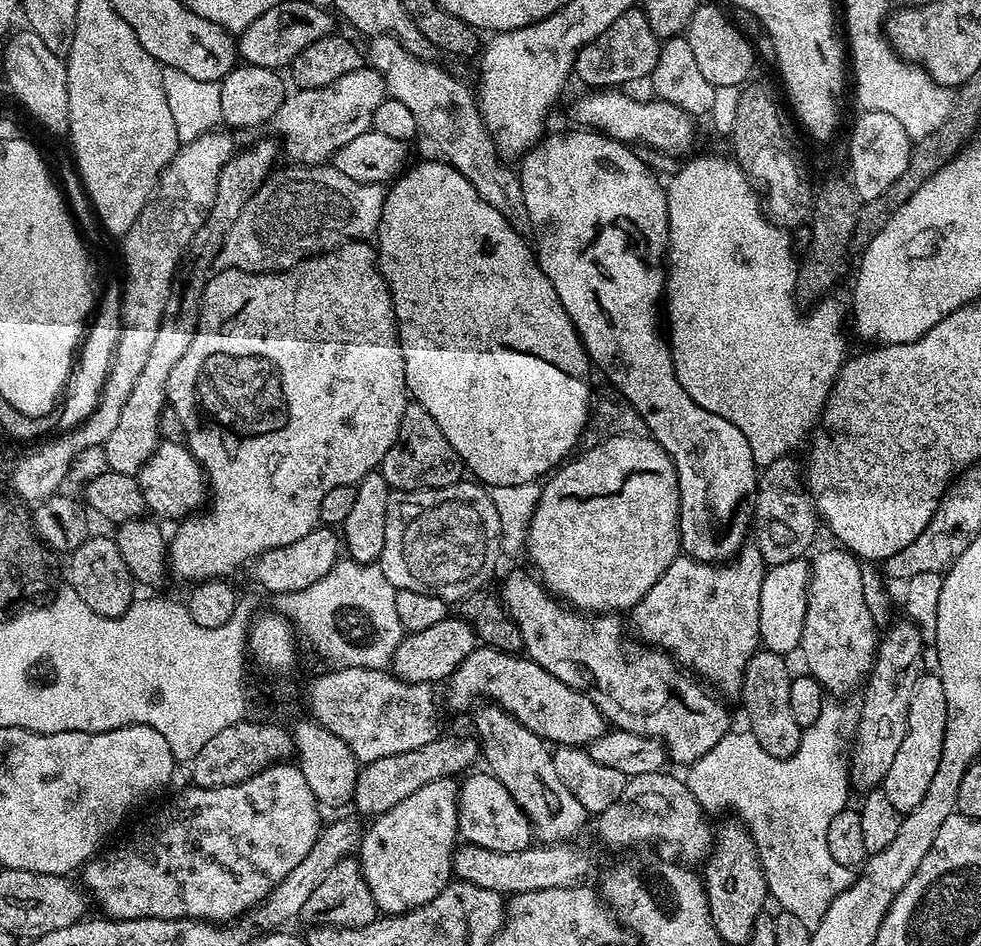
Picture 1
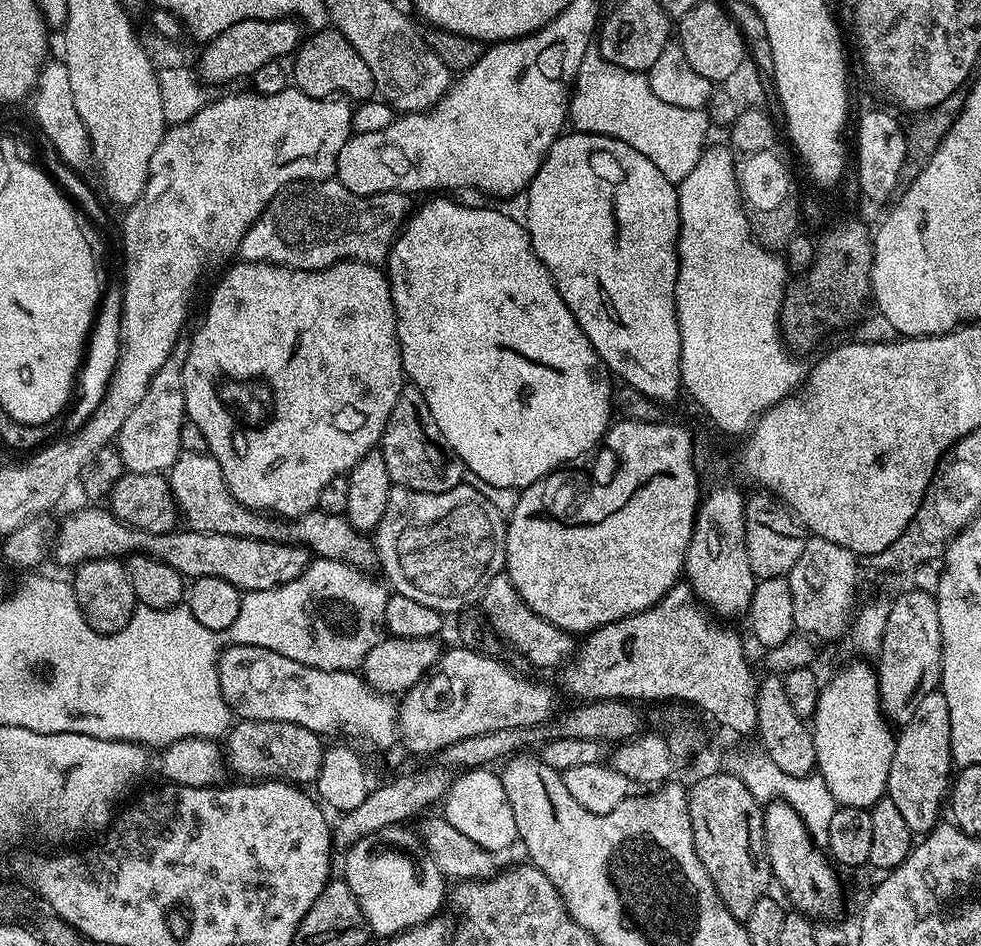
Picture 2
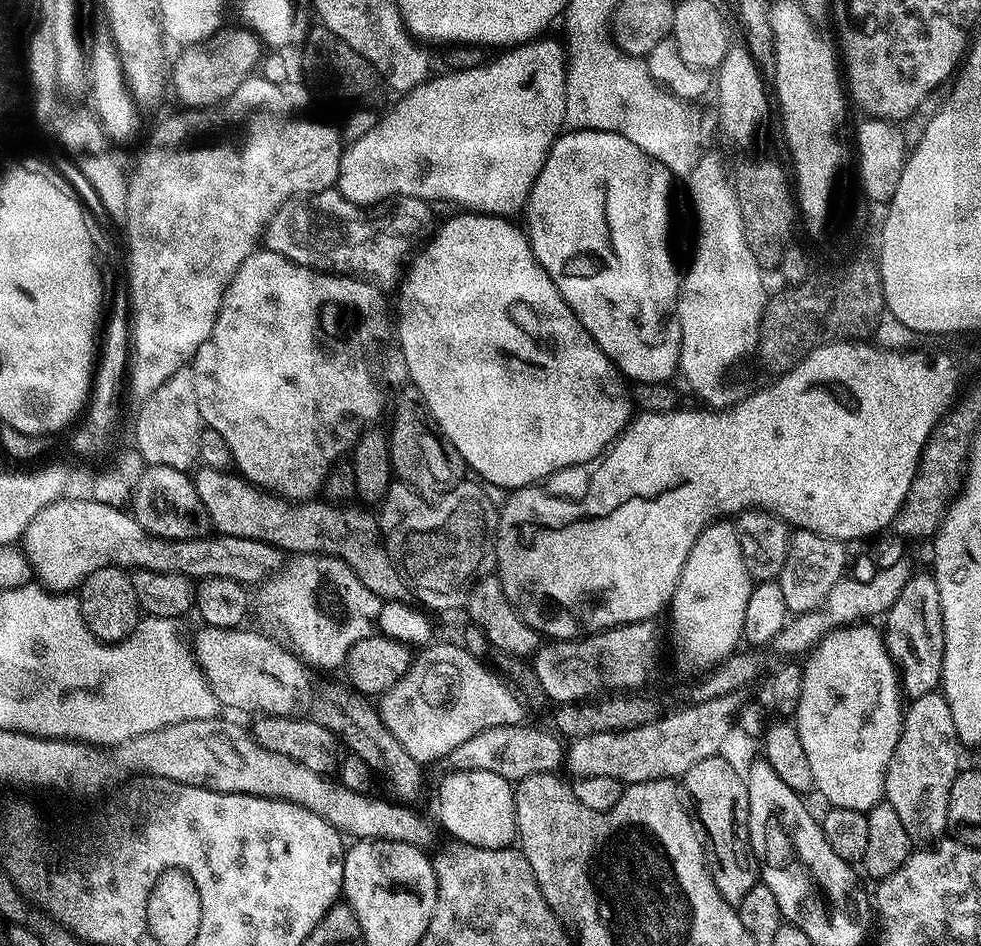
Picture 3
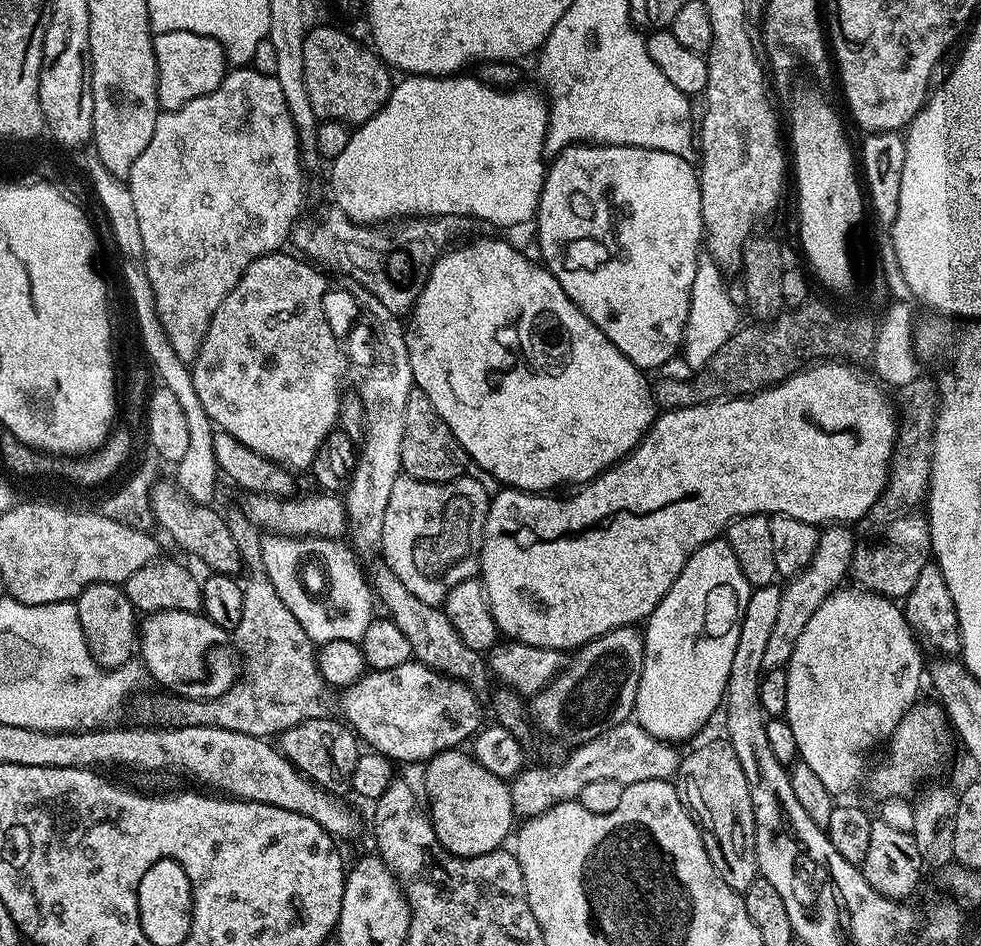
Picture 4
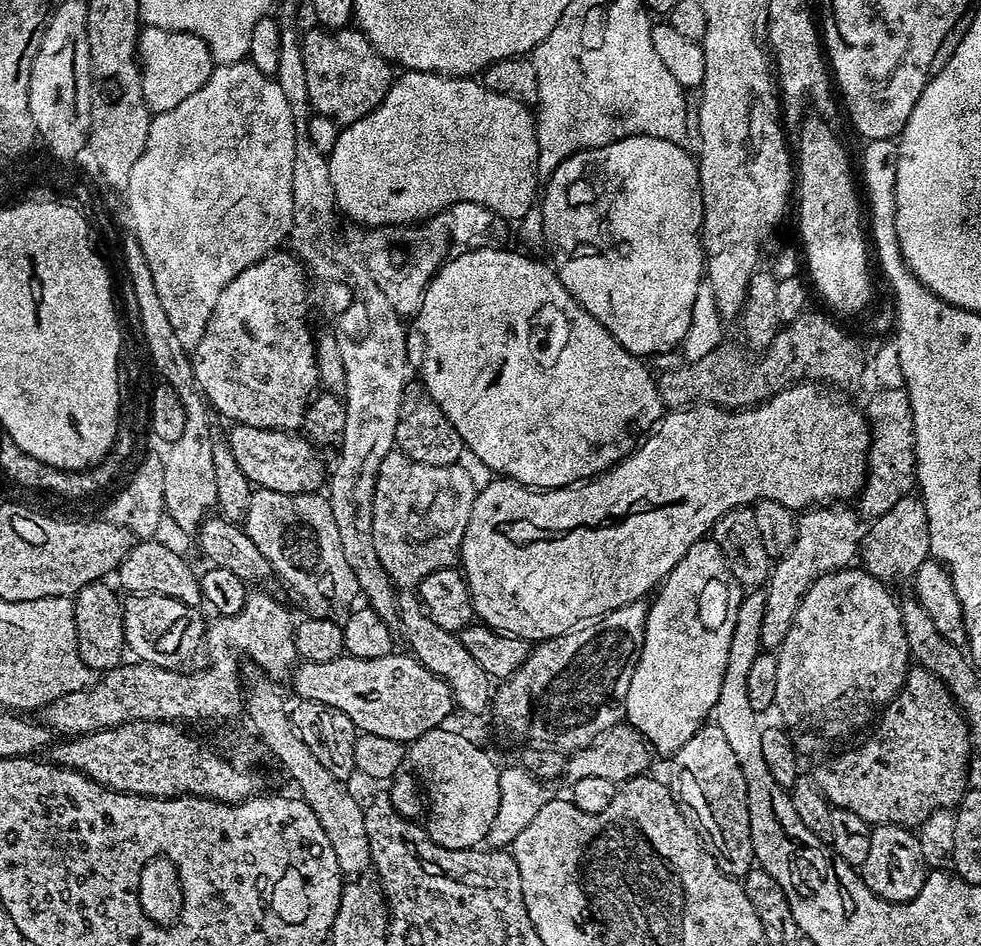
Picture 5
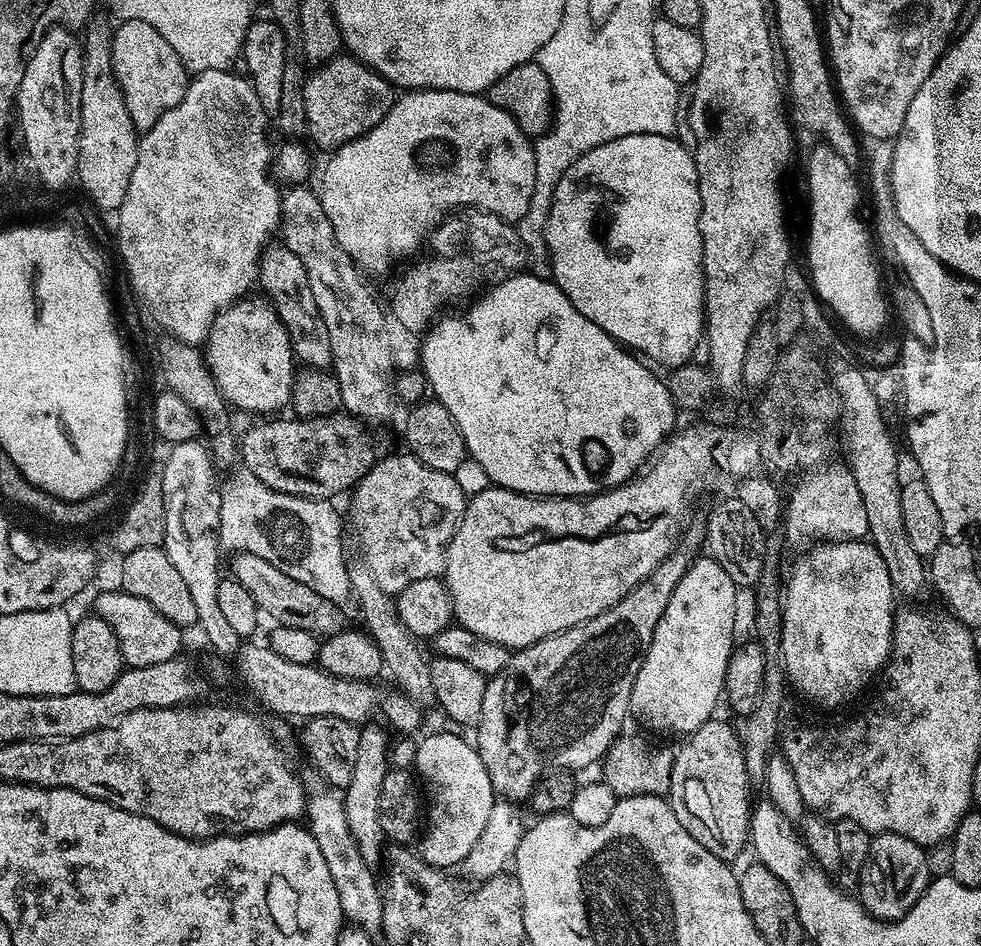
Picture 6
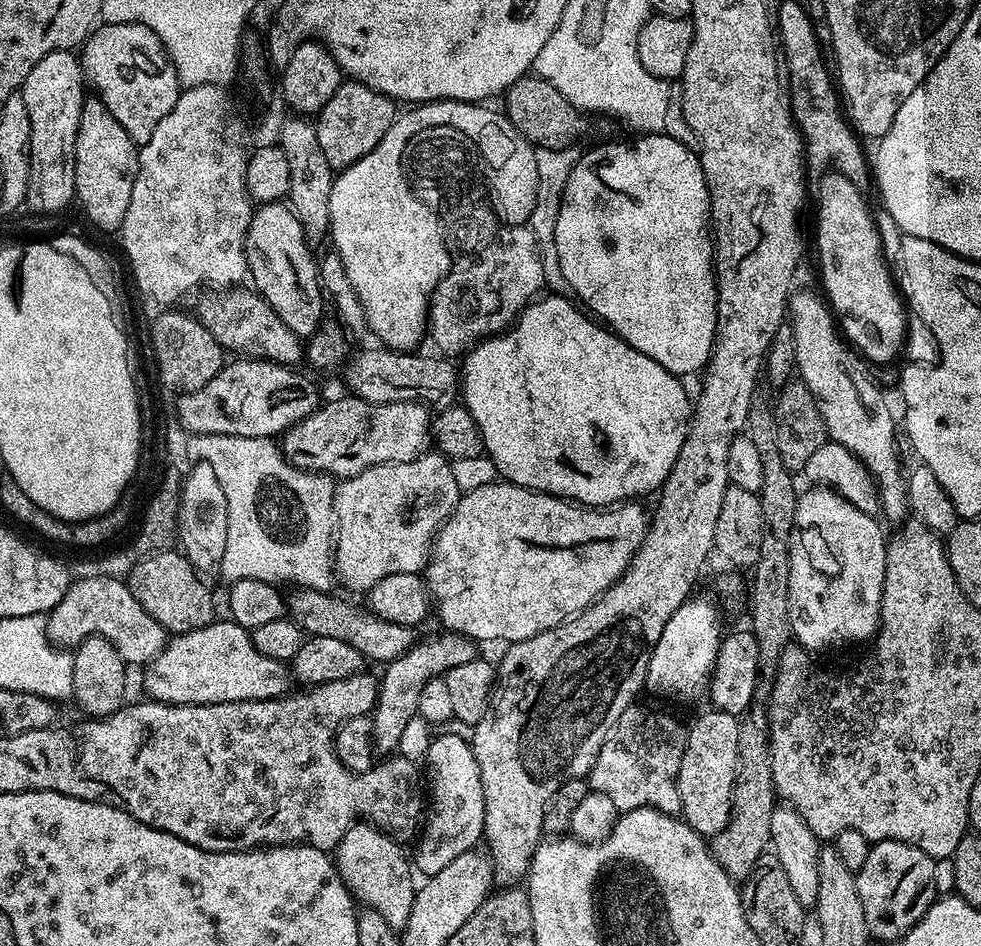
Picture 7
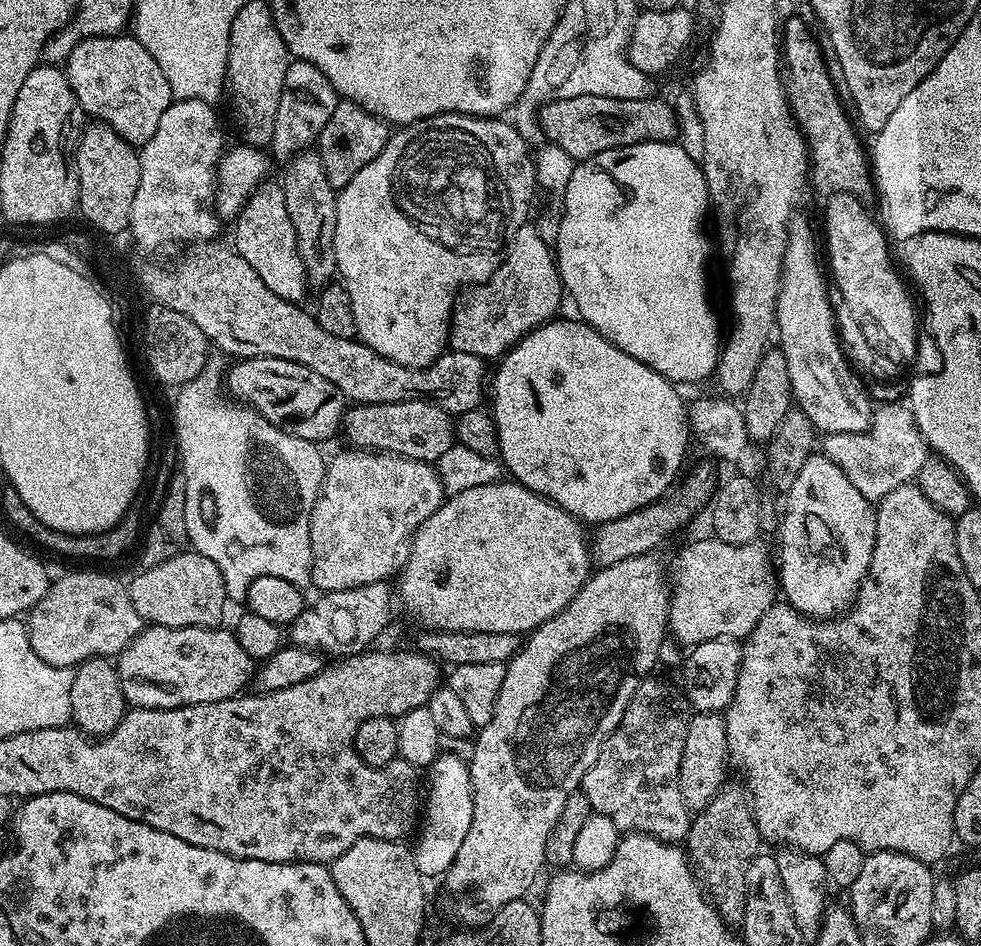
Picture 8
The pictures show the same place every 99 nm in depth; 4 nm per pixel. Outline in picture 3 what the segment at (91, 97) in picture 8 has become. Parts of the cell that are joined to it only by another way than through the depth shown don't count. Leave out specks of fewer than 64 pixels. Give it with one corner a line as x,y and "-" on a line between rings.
227,26
220,29
205,40
198,41
179,49
176,61
170,64
170,88
176,91
178,99
184,103
183,107
188,110
203,110
213,106
219,106
242,86
242,82
257,71
262,60
262,45
255,33
239,26

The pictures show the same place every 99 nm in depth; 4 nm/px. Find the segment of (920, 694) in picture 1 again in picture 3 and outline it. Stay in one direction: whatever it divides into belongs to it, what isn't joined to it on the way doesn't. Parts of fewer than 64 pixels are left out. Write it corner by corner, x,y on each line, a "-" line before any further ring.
943,691
922,694
922,698
912,700
909,705
898,746
894,746
894,754
886,770
884,791
886,803
898,814
902,826
906,826
906,834
917,845
928,846
949,831
950,786
954,786
956,773
962,768
962,745
954,726
954,714
950,714

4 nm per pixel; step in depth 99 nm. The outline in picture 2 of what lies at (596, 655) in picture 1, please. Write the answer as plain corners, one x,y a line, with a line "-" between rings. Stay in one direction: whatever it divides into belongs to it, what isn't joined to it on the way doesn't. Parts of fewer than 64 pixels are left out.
489,575
483,588
484,601
482,601
482,607
484,617
488,619
492,629
495,630
506,643
514,645
515,648
529,660
533,669
559,669
561,665
573,655
573,633
563,632
558,626
546,622
546,618
538,618
538,614
534,614
534,610
530,610
530,606
526,606
526,602
524,602
518,594
518,590
516,590
510,582
508,575

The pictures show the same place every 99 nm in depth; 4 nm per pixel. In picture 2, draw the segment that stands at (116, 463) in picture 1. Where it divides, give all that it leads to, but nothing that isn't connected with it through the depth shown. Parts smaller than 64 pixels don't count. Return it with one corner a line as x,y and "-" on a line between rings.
181,338
176,341
174,350
166,362
162,362
162,370
154,374
146,395
138,406
126,418
118,437
118,451
125,469
138,474
151,472
167,473
179,458
182,447
182,428
186,421
184,410
184,367
188,357
189,341

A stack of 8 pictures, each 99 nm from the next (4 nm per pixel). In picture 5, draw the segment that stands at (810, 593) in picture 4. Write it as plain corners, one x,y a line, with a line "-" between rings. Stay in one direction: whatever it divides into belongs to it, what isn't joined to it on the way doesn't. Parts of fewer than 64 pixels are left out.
812,506
801,515
796,522
796,540
792,547
784,555
775,561
774,567
766,581
766,614
762,614
762,638
761,645
768,650
779,649
780,644
786,638
790,626
794,622
794,614
802,602
802,598
808,592
808,587
812,581
821,574
831,572
837,568
849,565
858,556
858,548
862,539
861,517
851,512
848,508
836,508
840,506

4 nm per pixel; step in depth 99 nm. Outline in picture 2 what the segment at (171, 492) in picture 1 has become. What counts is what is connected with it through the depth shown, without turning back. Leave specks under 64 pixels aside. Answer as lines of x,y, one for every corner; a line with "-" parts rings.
181,451
167,473
167,478
179,515
193,532
217,532
255,540
277,540
279,544
303,544
317,557
326,560
344,560
365,570
377,567
378,557
373,541
365,533
355,529
346,515
317,510
288,519
247,508
245,504
238,502
238,498
234,498
218,462
207,451

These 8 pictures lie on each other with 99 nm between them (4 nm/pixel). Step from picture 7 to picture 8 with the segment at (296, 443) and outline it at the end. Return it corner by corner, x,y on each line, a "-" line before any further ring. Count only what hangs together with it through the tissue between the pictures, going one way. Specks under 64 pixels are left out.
420,397
400,403
356,404
345,411
342,425
353,447
390,452
409,460
434,464
456,442
455,421
437,401

